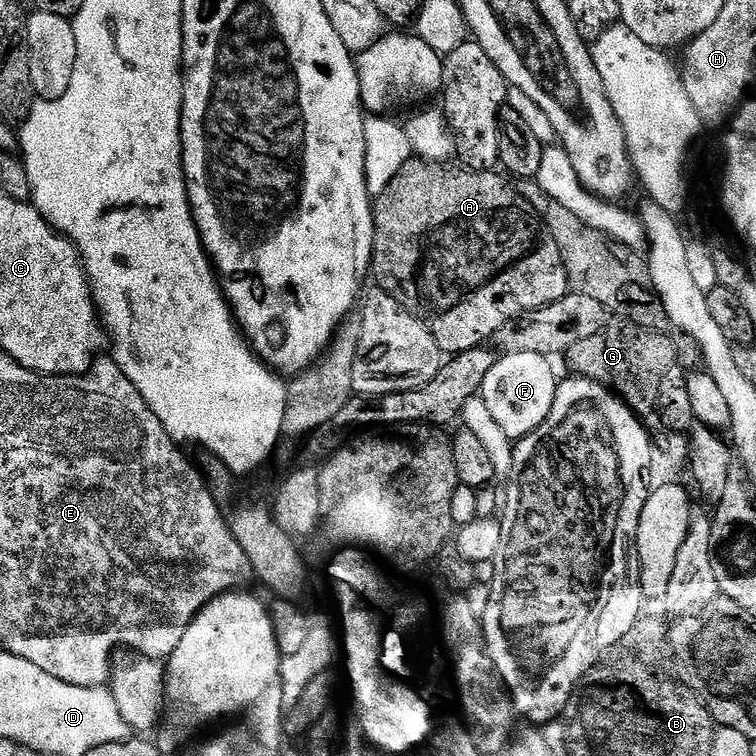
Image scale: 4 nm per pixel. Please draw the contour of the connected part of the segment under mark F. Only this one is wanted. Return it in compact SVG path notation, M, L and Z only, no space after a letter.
M510 352L501 355L494 370L486 374L479 395L484 397L494 422L498 422L498 426L502 426L502 430L506 430L506 434L514 442L529 436L538 426L542 426L554 406L558 375L552 369L552 364L553 361L547 356Z

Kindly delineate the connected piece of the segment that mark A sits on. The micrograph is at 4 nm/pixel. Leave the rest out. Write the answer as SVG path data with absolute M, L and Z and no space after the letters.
M413 158L407 160L390 178L390 186L382 190L376 197L372 206L372 214L376 217L376 233L374 234L374 280L383 291L388 292L408 312L413 313L416 319L421 320L432 332L441 353L455 354L465 352L471 348L481 347L485 342L495 337L496 331L515 316L524 312L533 312L536 308L546 306L550 302L558 302L562 297L569 295L568 275L566 266L562 262L562 254L558 254L558 242L550 234L550 230L540 220L540 215L526 202L526 198L515 187L512 188L503 180L505 177L499 171L489 170L478 172L475 168L459 166L451 168L448 162L433 162Z

